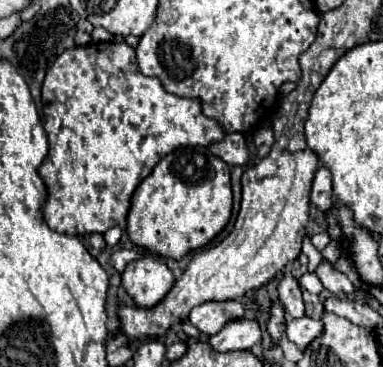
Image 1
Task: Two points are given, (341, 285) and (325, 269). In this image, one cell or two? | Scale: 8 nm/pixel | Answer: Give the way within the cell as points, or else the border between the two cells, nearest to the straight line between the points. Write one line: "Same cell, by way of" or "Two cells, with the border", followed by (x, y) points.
Same cell, by way of (330, 280)

